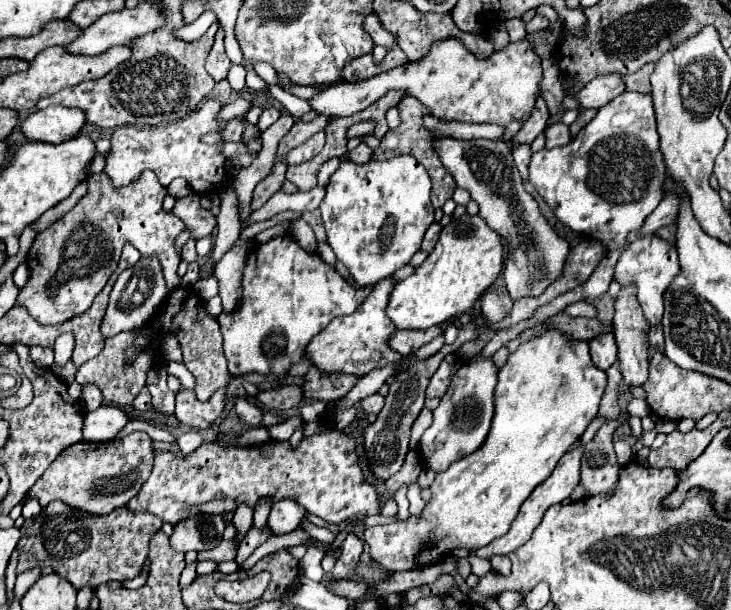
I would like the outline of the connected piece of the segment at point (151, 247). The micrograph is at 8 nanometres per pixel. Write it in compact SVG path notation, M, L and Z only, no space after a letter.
M104 172L92 174L86 184L86 196L82 196L66 216L40 232L28 252L26 262L32 274L20 290L16 304L26 306L40 324L60 324L88 310L116 270L124 242L134 244L142 256L156 256L160 260L168 290L176 290L182 282L176 272L180 256L174 242L178 234L186 230L186 224L172 212L162 210L166 188L154 172L142 172L142 176L126 188L114 188Z

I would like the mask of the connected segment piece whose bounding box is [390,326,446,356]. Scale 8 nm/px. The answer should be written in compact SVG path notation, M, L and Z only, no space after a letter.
M438 326L438 328L428 328L426 332L410 332L410 330L396 330L394 336L390 338L390 346L394 350L398 350L402 356L408 356L412 354L414 350L418 350L420 346L428 344L430 340L434 340L436 336L442 336L444 334L444 326Z

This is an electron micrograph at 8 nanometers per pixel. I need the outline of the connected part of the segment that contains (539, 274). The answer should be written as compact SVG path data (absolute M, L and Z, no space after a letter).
M434 138L432 148L456 184L470 192L480 206L480 216L506 242L508 256L504 264L504 282L512 300L522 296L540 296L564 270L570 246L560 238L540 214L536 200L524 190L520 172L514 166L506 140L454 140Z

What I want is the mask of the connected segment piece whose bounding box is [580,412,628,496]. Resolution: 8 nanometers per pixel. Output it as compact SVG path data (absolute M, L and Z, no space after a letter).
M622 412L616 420L608 420L600 426L596 436L586 444L582 456L582 478L580 486L588 496L606 494L616 488L620 476L620 464L616 462L616 454L612 448L612 434L618 426L626 424L628 414Z

